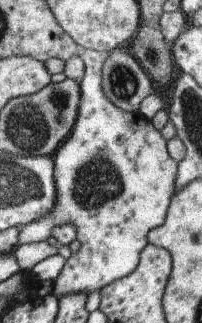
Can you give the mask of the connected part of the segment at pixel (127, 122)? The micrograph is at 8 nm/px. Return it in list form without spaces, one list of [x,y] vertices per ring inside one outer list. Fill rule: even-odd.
[[[91,49],[80,51],[84,64],[84,75],[80,80],[81,100],[78,115],[70,135],[54,152],[54,177],[56,184],[56,203],[44,217],[31,221],[20,228],[19,245],[46,241],[50,232],[59,225],[73,223],[76,226],[76,239],[81,246],[77,254],[71,255],[61,274],[54,281],[52,293],[56,297],[73,293],[86,293],[94,299],[99,290],[114,280],[122,279],[133,272],[140,261],[143,248],[149,245],[147,233],[163,224],[171,199],[175,194],[175,181],[178,162],[186,155],[186,148],[179,137],[166,141],[150,120],[130,113],[113,104],[102,88],[102,68],[107,51]]]

